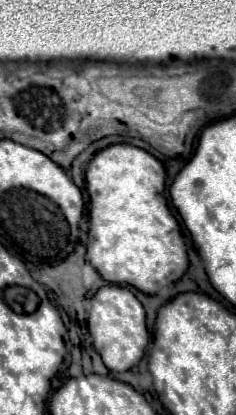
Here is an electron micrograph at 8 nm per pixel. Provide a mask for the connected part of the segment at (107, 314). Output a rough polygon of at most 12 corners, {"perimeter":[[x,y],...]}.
{"perimeter":[[128,288],[90,298],[88,332],[108,370],[126,372],[148,344],[146,314]]}

